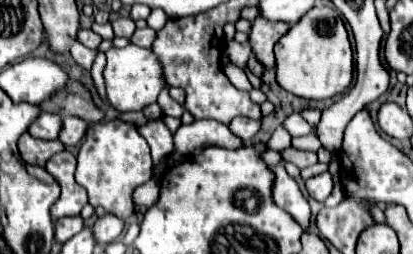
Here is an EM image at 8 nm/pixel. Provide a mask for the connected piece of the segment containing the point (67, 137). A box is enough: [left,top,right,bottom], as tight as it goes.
[59,117,89,147]

